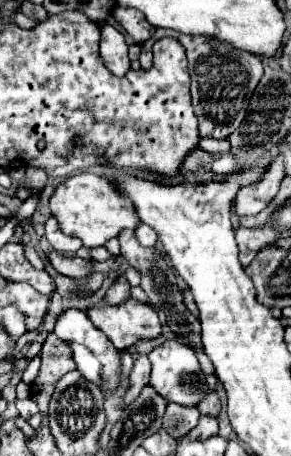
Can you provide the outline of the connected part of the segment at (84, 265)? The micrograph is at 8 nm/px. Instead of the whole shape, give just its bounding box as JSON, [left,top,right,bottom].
[50,253,92,277]

